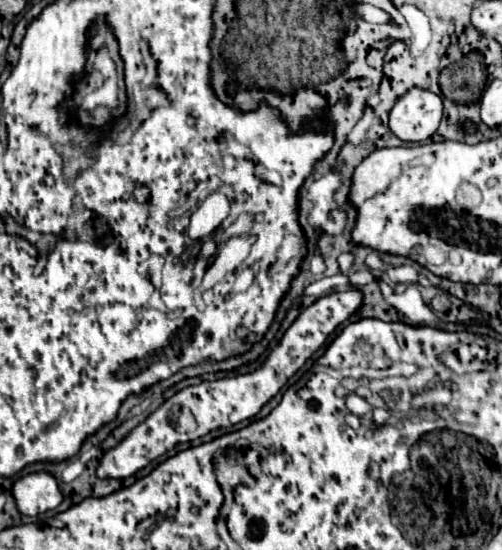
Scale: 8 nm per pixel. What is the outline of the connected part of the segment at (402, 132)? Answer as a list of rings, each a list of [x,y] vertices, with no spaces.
[[[407,89],[389,111],[389,129],[407,143],[429,139],[443,117],[443,101],[427,89]]]

